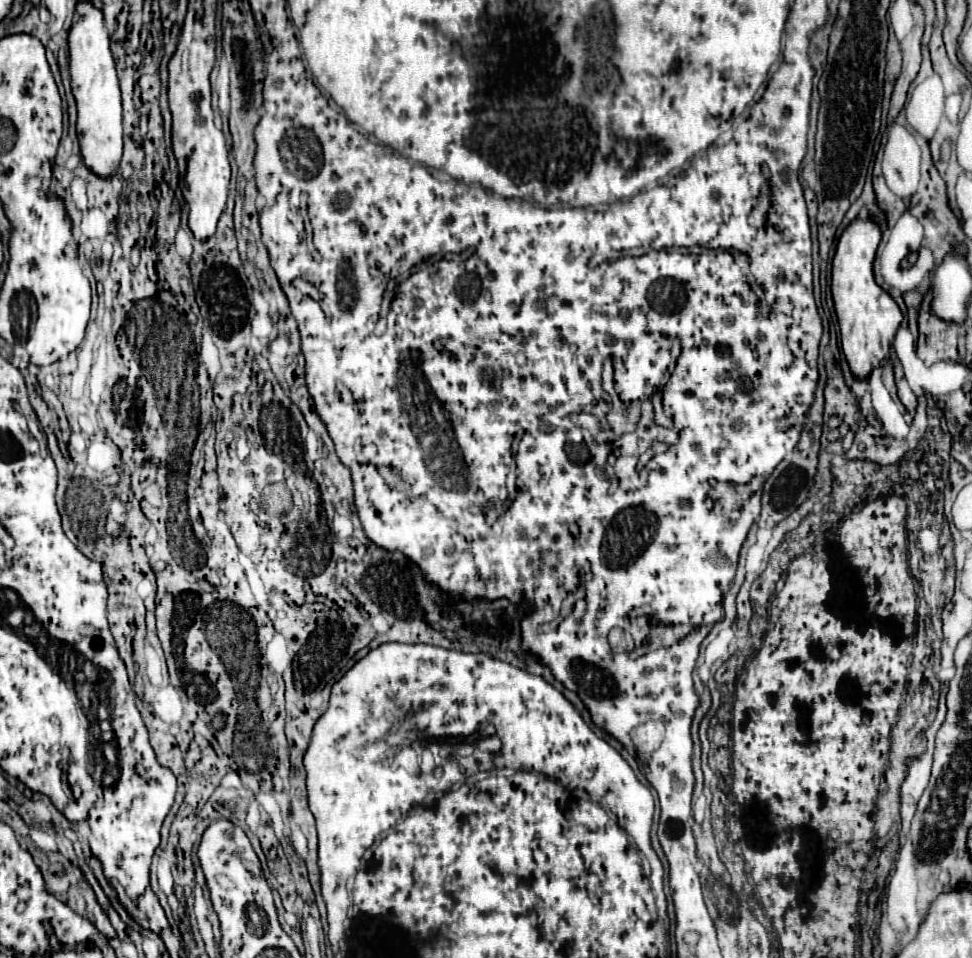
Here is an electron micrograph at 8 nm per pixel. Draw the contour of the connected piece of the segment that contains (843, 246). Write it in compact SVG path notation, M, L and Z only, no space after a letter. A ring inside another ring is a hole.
M853 220L839 238L839 250L833 258L831 294L839 322L841 348L855 378L867 378L887 358L903 314L895 300L877 286L873 278L873 260L881 242L879 226L873 220Z

